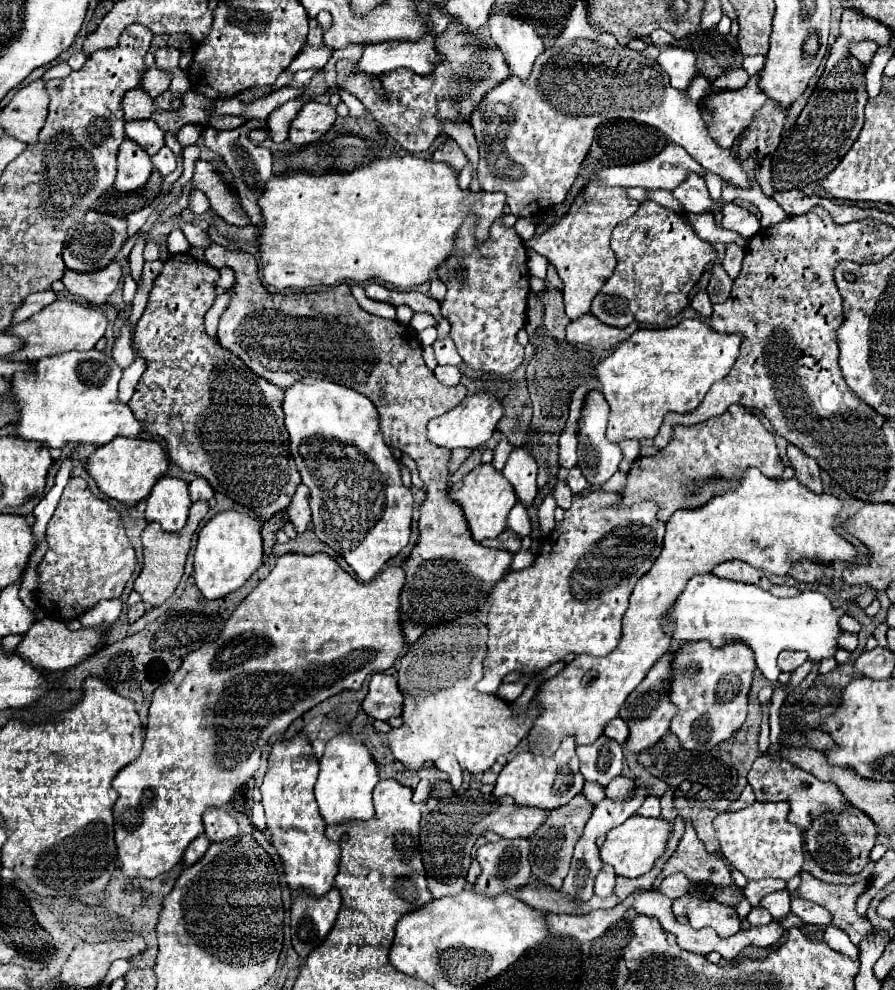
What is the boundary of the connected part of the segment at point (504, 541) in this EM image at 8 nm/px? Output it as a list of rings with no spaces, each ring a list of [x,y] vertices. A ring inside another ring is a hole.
[[[506,529],[502,535],[498,535],[496,539],[486,539],[482,543],[484,547],[492,547],[492,549],[502,549],[502,551],[508,551],[508,553],[518,553],[520,549],[520,539],[516,535],[512,535],[510,529]]]

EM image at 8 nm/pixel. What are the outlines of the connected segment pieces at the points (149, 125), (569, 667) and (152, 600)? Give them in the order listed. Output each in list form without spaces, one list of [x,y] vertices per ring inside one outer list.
[[[128,121],[126,137],[144,147],[150,157],[164,147],[164,131],[154,121]]]
[[[750,467],[742,471],[742,479],[736,489],[716,495],[702,507],[676,511],[672,519],[666,523],[666,535],[664,535],[660,557],[656,559],[654,567],[644,577],[640,577],[640,581],[636,583],[632,591],[630,607],[626,609],[624,619],[622,619],[622,637],[620,637],[618,647],[606,657],[576,655],[570,663],[566,663],[566,667],[558,675],[554,675],[552,679],[540,685],[536,693],[536,703],[542,711],[534,719],[534,725],[528,733],[528,749],[534,755],[552,757],[564,737],[572,735],[578,745],[590,745],[602,735],[606,723],[618,715],[622,703],[638,687],[638,683],[644,679],[648,669],[664,653],[670,651],[672,637],[662,631],[660,621],[662,621],[664,611],[672,607],[672,603],[676,601],[676,597],[680,595],[680,591],[684,589],[690,577],[698,573],[710,573],[716,565],[730,561],[730,559],[740,559],[756,569],[770,571],[776,575],[786,575],[792,569],[792,563],[800,559],[810,559],[812,563],[818,563],[818,561],[854,563],[856,549],[834,531],[834,517],[840,509],[842,509],[840,499],[836,499],[834,495],[826,495],[826,493],[816,495],[808,491],[808,487],[804,487],[796,477],[788,481],[768,479],[758,469]]]
[[[196,501],[190,507],[190,517],[184,529],[176,531],[176,533],[166,533],[160,529],[158,523],[150,523],[144,533],[142,533],[142,543],[144,543],[144,567],[140,571],[140,575],[134,581],[134,591],[138,591],[142,595],[142,601],[158,607],[162,605],[176,589],[176,585],[180,583],[180,577],[184,573],[184,563],[186,563],[186,555],[190,551],[190,543],[192,543],[192,535],[198,529],[200,521],[204,519],[204,515],[208,513],[208,503],[206,501]]]

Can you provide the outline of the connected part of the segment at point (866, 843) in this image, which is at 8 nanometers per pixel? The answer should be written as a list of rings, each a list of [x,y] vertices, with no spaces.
[[[850,807],[842,813],[824,813],[806,831],[806,849],[812,859],[830,873],[860,873],[868,865],[868,853],[876,845],[876,825],[860,809]]]

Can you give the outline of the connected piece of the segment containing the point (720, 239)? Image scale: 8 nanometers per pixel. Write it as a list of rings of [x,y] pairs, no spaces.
[[[690,213],[686,217],[692,223],[692,227],[696,229],[700,239],[710,241],[714,245],[718,245],[718,243],[736,243],[740,247],[746,247],[746,239],[742,235],[736,235],[736,231],[728,231],[728,229],[718,227],[714,223],[714,215],[712,213],[700,213],[700,215]]]

